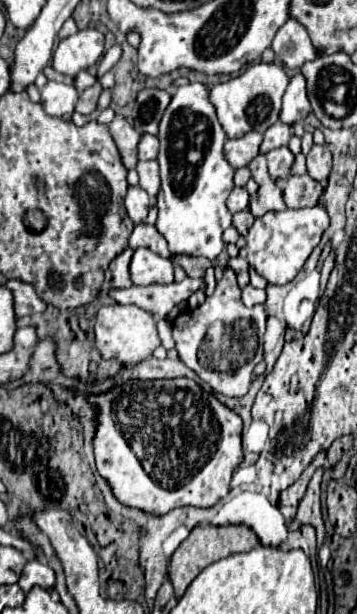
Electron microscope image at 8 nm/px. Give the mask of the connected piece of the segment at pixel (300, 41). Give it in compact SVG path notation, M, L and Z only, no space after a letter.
M288 19L278 29L272 41L272 49L276 53L276 59L290 69L300 69L306 61L316 59L316 51L310 35L306 33L306 27L294 19Z

